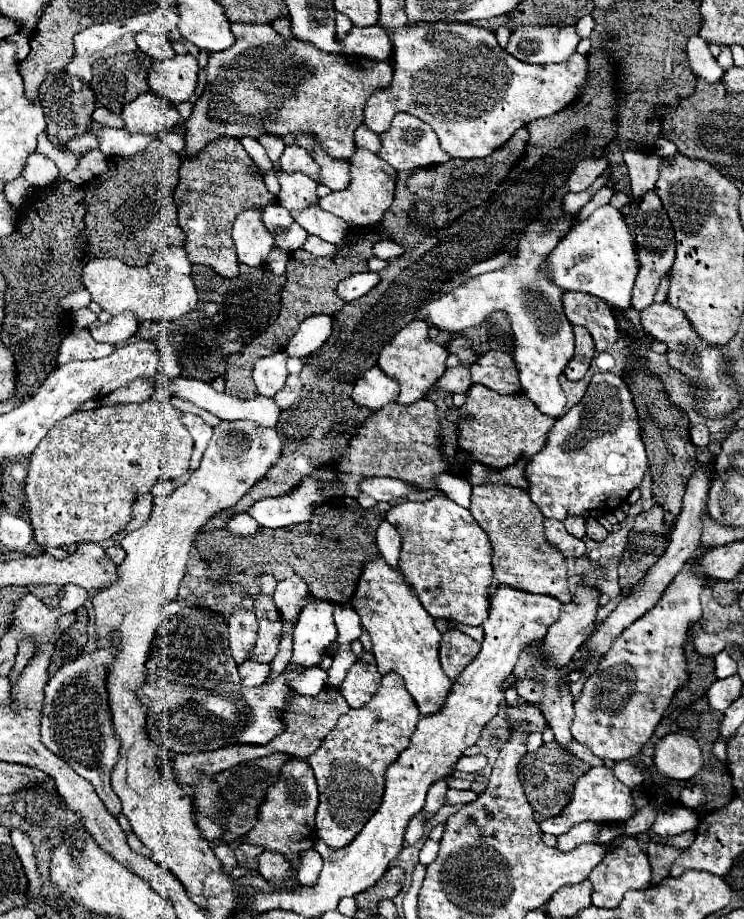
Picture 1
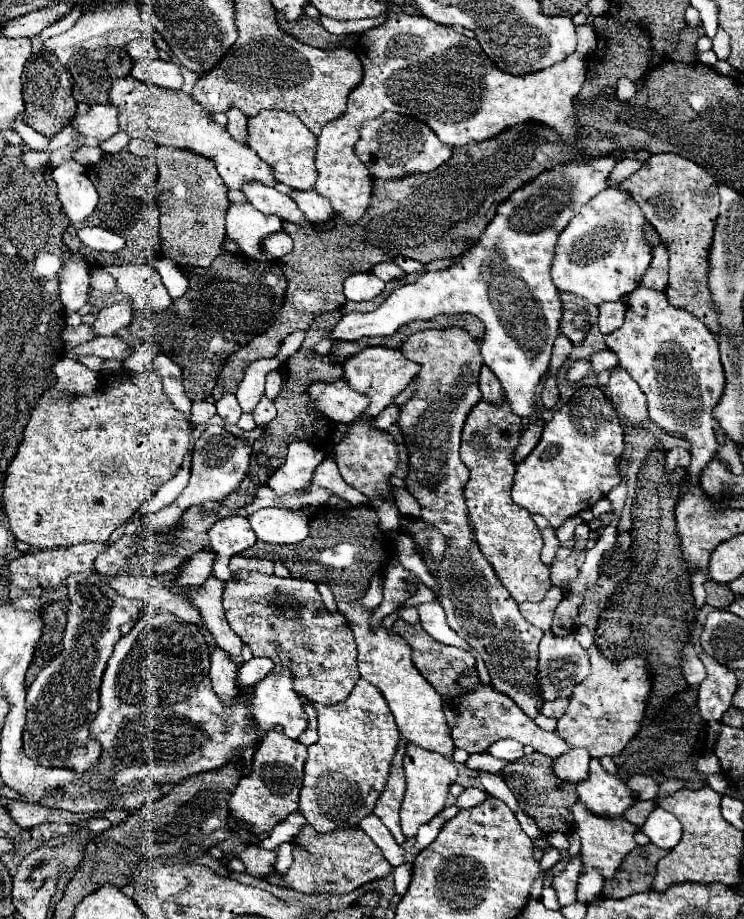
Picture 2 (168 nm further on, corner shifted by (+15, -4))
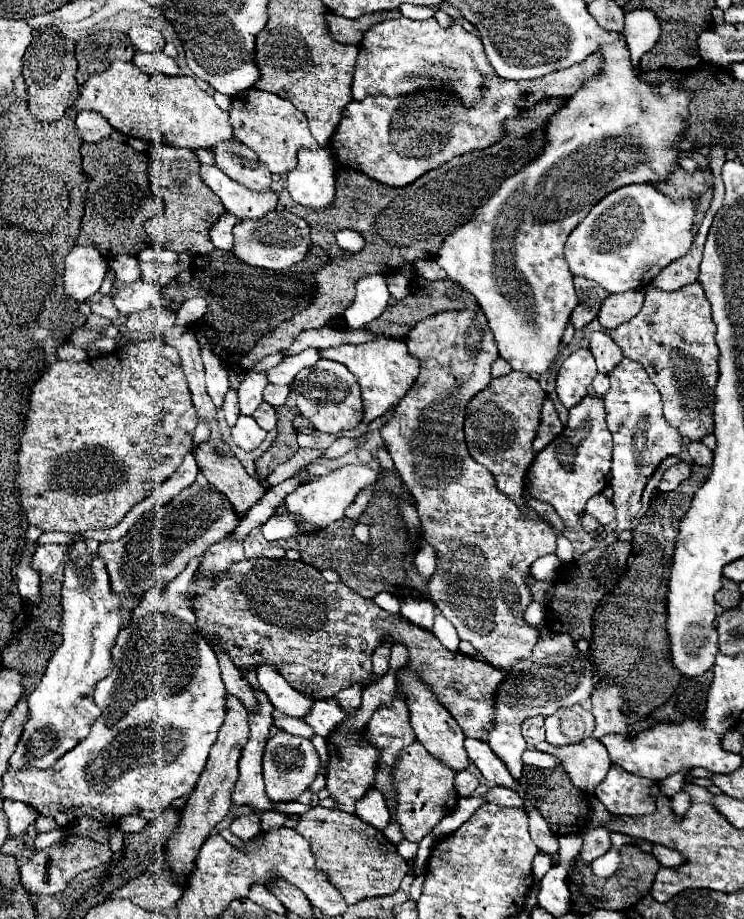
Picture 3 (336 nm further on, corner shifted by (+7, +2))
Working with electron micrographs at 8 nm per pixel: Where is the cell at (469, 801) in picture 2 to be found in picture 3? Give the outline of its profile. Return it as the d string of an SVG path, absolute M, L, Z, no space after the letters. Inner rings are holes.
M493 787L493 789L489 789L483 797L485 797L489 803L505 805L505 807L521 807L521 805L523 805L523 799L521 799L515 791L507 789L507 787Z

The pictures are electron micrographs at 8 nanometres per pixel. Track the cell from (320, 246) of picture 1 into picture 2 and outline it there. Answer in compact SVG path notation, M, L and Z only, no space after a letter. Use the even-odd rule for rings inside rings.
M275 231L271 235L267 235L261 241L261 249L267 255L267 259L281 259L283 255L293 251L293 241L289 237L289 233L285 231Z

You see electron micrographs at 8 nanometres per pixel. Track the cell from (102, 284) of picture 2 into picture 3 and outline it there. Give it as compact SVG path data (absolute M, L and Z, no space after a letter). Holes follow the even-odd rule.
M113 275L111 299L113 299L113 305L117 307L121 317L129 317L133 313L139 313L139 311L147 309L157 293L161 293L157 289L157 285L151 285L151 283L141 281L141 279L133 281L133 283L117 285L117 277Z

